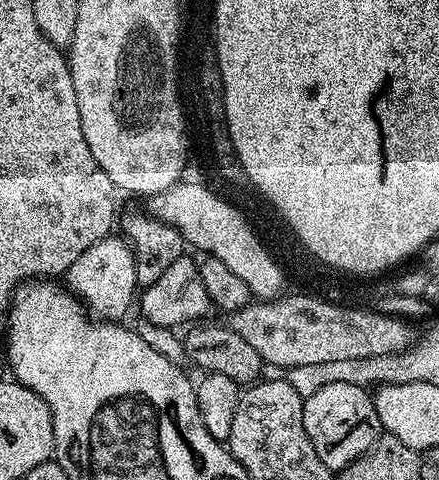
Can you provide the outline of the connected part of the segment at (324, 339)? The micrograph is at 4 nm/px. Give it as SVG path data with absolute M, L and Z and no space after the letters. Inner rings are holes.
M310 293L300 294L289 296L286 294L284 297L278 297L272 301L251 301L243 309L234 311L228 316L228 327L235 333L239 333L239 337L243 337L243 341L247 341L247 345L253 346L255 353L259 353L262 364L286 369L301 365L322 364L327 361L395 354L410 346L410 324L404 318L378 314L374 310L362 309L360 306L330 303L325 298Z

